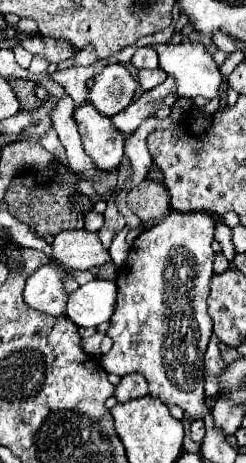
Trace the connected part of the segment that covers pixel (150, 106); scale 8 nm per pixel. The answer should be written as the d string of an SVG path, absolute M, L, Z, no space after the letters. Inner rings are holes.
M168 77L162 85L144 91L138 99L134 99L122 113L112 117L112 123L118 131L124 133L134 133L142 121L152 117L160 105L172 107L176 103L178 95L174 93L174 79Z

